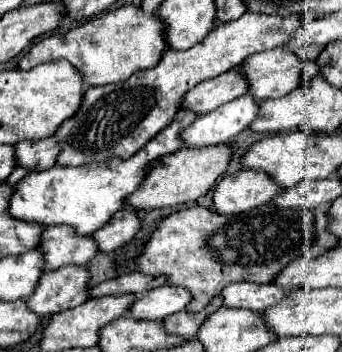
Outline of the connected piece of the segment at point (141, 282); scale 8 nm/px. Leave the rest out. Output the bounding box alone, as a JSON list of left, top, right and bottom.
[89,272,165,296]

